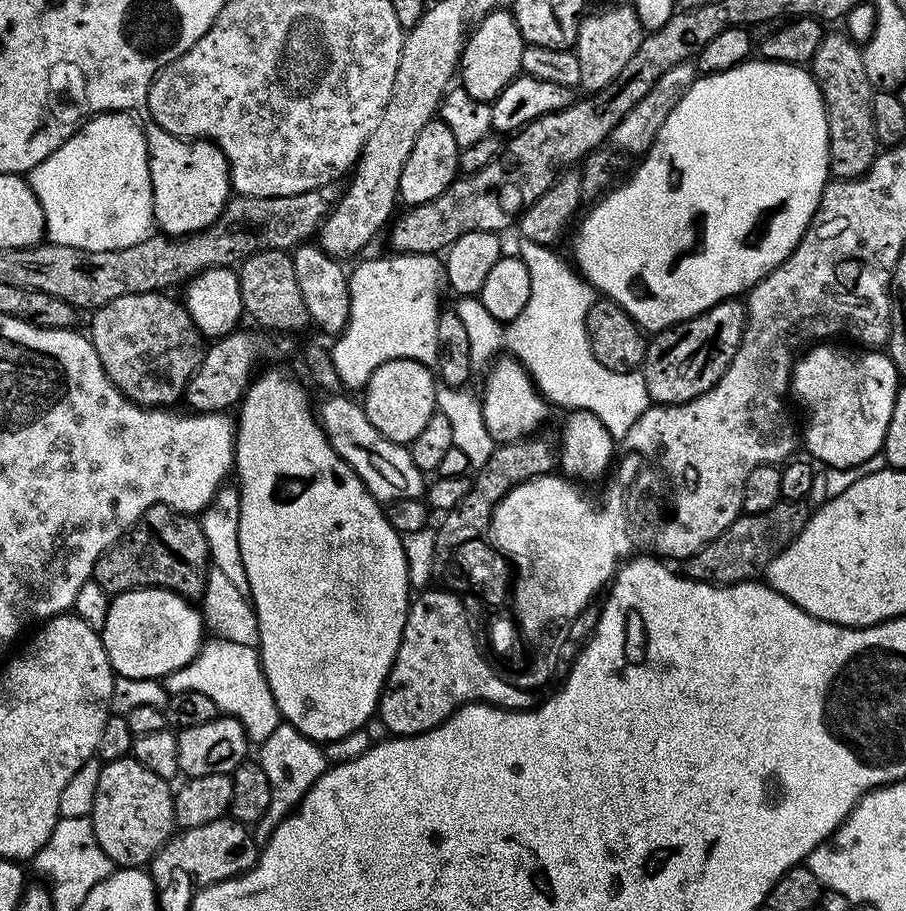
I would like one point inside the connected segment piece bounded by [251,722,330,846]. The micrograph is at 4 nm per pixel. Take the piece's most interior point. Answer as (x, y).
(293, 763)

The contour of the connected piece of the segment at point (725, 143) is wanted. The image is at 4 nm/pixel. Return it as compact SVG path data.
M749 58L737 68L725 72L714 72L701 75L686 90L682 102L670 110L670 118L662 122L662 130L654 138L650 150L639 157L636 169L628 181L617 183L615 187L604 193L592 208L579 221L576 232L576 245L572 252L576 255L575 267L581 276L592 285L597 293L613 300L634 322L644 329L645 333L655 334L663 328L696 316L712 308L718 302L730 300L747 293L764 276L772 273L786 257L796 249L803 238L809 222L814 218L816 209L820 207L820 199L824 193L824 185L830 179L828 170L828 123L826 110L820 88L816 85L811 71L799 64L779 64L763 58Z

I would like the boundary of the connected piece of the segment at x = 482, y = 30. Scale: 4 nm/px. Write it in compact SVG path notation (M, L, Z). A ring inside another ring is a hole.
M511 11L485 12L479 19L480 25L467 33L464 49L460 52L458 84L472 100L488 104L506 90L509 82L521 75L522 50L526 45Z

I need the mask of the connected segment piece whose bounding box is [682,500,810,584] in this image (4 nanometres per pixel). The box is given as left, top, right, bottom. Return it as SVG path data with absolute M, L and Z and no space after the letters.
M781 500L780 503L770 506L770 510L762 510L762 514L742 514L733 524L726 526L726 530L718 534L718 538L702 546L698 554L683 561L683 571L691 580L705 584L741 584L744 580L756 580L759 572L761 575L767 569L768 563L786 546L790 546L790 542L794 542L798 534L802 534L810 515L808 506L798 500Z

